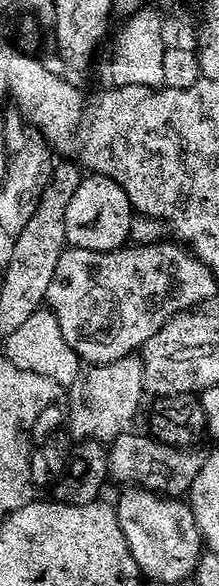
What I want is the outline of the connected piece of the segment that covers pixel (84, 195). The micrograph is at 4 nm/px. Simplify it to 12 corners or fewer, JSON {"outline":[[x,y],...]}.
{"outline":[[82,176],[65,216],[78,249],[122,248],[133,204],[109,177]]}

